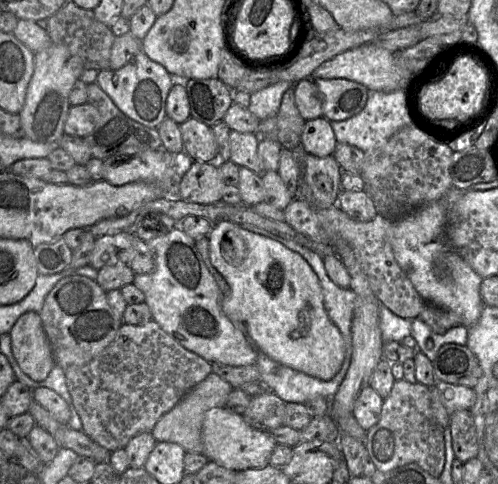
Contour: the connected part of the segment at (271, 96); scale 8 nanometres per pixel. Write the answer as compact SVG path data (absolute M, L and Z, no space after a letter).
M287 81L277 82L251 94L249 111L260 120L275 117L279 111L283 94L293 86Z

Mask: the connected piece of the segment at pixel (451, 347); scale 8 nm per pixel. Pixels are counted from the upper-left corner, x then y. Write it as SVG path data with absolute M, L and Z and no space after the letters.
M455 343L440 347L433 361L437 382L464 385L473 388L482 376L482 368L475 354L467 347Z

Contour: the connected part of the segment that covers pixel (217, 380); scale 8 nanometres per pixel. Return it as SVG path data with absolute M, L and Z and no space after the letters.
M215 373L192 388L170 411L162 415L155 424L152 435L156 442L171 442L180 445L186 452L202 453L202 424L205 414L213 409L224 407L233 387Z

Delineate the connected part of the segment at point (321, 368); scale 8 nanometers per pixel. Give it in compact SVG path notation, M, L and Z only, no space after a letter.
M229 220L214 223L207 236L211 263L229 287L221 302L225 316L271 359L321 380L332 379L343 364L345 345L324 308L321 284L309 263L280 242Z

